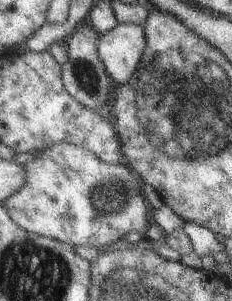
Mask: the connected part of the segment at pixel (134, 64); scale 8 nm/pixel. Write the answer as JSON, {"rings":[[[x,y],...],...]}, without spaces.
{"rings":[[[119,23],[108,33],[99,36],[98,53],[100,59],[105,65],[107,75],[119,86],[129,82],[130,78],[136,73],[146,49],[145,26],[138,24]]]}

